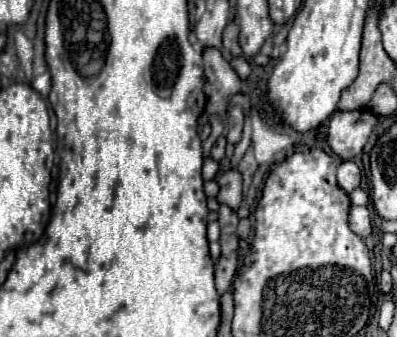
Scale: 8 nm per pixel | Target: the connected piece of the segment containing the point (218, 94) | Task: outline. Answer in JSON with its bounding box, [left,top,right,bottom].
[204,48,244,118]

